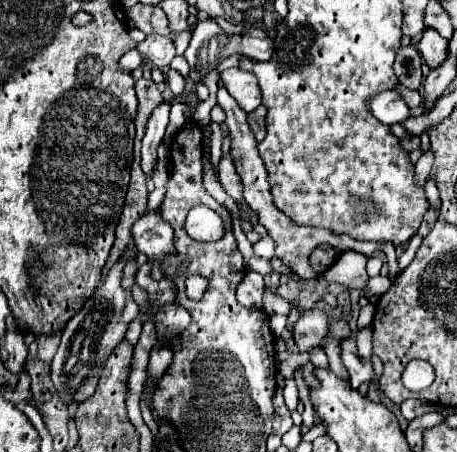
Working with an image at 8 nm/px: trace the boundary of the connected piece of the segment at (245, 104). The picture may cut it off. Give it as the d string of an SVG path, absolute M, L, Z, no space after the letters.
M226 69L220 73L220 79L224 83L224 87L232 93L232 97L236 99L240 109L250 113L254 111L262 101L262 93L256 77L244 71L244 69Z

